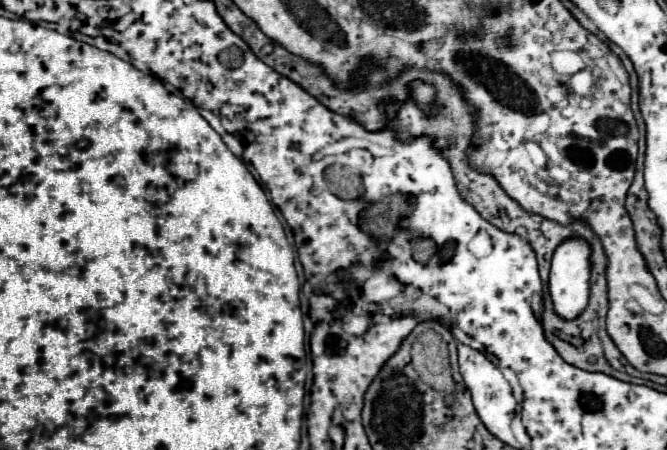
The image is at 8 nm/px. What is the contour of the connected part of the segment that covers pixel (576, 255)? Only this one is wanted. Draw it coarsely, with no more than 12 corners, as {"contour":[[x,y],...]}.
{"contour":[[562,239],[550,267],[556,313],[578,317],[588,303],[586,239]]}

